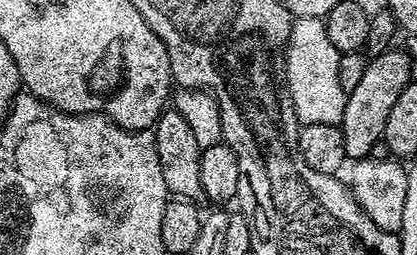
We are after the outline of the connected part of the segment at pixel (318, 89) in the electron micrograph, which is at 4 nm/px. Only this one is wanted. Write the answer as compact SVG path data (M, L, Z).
M298 16L293 23L289 45L286 47L285 78L286 87L292 97L292 104L298 122L307 124L335 124L342 121L346 109L346 97L339 84L340 51L331 43L322 18L303 18Z

